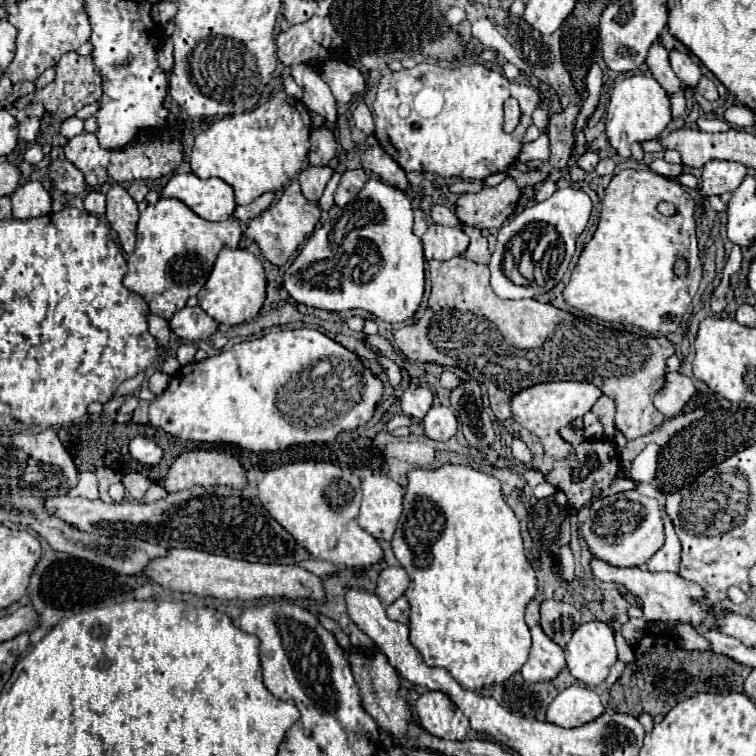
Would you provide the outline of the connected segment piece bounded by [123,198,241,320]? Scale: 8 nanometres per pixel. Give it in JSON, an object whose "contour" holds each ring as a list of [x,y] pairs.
{"contour":[[[161,198],[157,204],[147,206],[137,222],[137,246],[127,258],[127,274],[123,278],[125,288],[139,294],[149,310],[169,320],[181,310],[187,298],[207,282],[217,254],[221,248],[237,248],[241,240],[241,226],[229,218],[223,222],[209,222],[191,212],[181,200]]]}

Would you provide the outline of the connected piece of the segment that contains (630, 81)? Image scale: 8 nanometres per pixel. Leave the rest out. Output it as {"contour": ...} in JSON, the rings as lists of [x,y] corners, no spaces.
{"contour":[[[635,74],[635,76],[629,76],[613,86],[611,100],[607,106],[605,134],[609,138],[609,144],[617,150],[619,156],[631,158],[633,142],[655,140],[669,122],[671,122],[669,96],[665,94],[665,90],[659,86],[659,82],[653,76]]]}

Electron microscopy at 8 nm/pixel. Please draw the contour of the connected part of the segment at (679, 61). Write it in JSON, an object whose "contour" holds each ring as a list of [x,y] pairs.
{"contour":[[[671,50],[669,60],[671,60],[673,72],[677,74],[677,78],[679,78],[687,88],[697,86],[697,80],[701,78],[701,70],[699,70],[699,66],[693,62],[693,58],[691,58],[689,54]]]}

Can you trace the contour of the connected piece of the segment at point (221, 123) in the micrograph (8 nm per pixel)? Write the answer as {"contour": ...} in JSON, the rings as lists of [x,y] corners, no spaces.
{"contour":[[[279,92],[269,102],[257,106],[255,110],[221,118],[215,124],[211,124],[205,132],[201,132],[193,144],[191,172],[199,178],[215,176],[225,180],[235,192],[235,204],[247,206],[265,192],[279,192],[305,168],[305,158],[309,152],[309,132],[309,110],[305,110],[301,100],[289,98],[285,92]]]}

